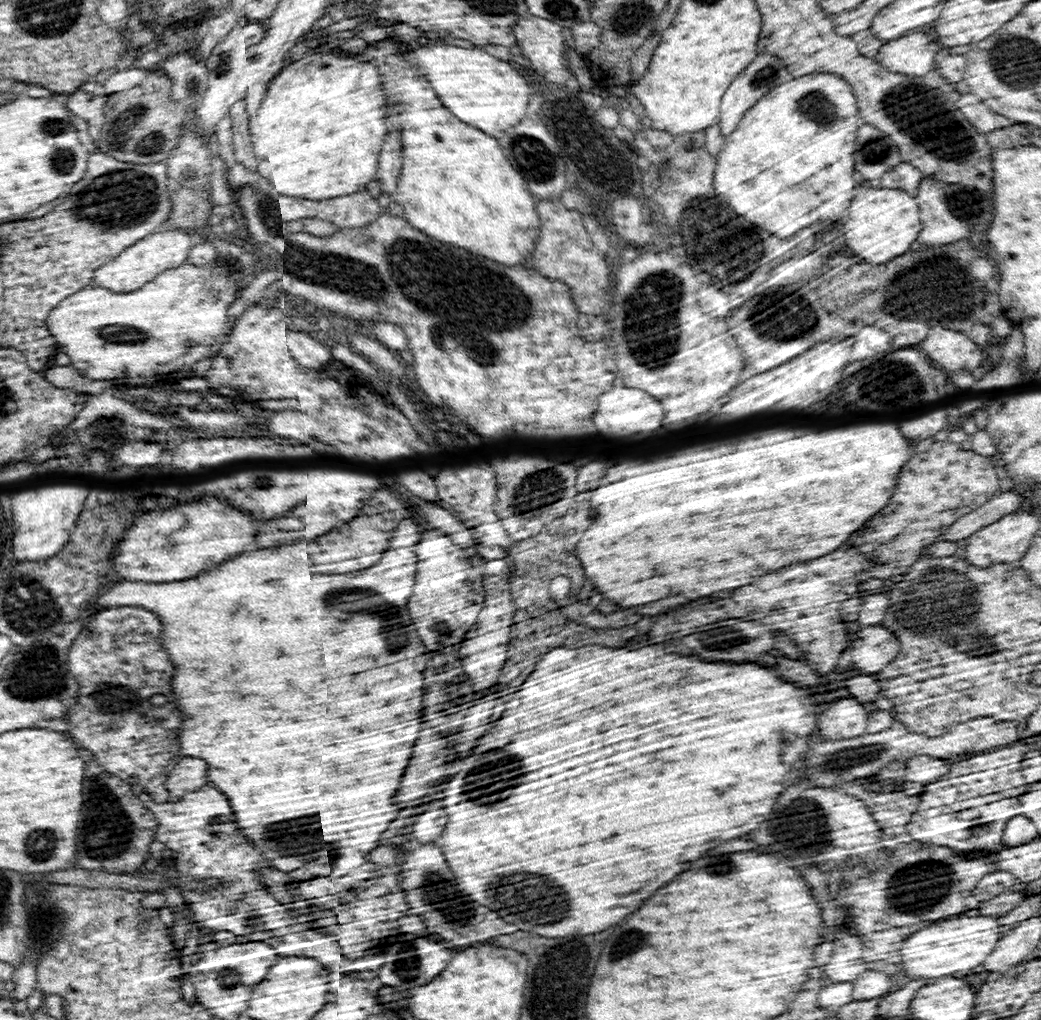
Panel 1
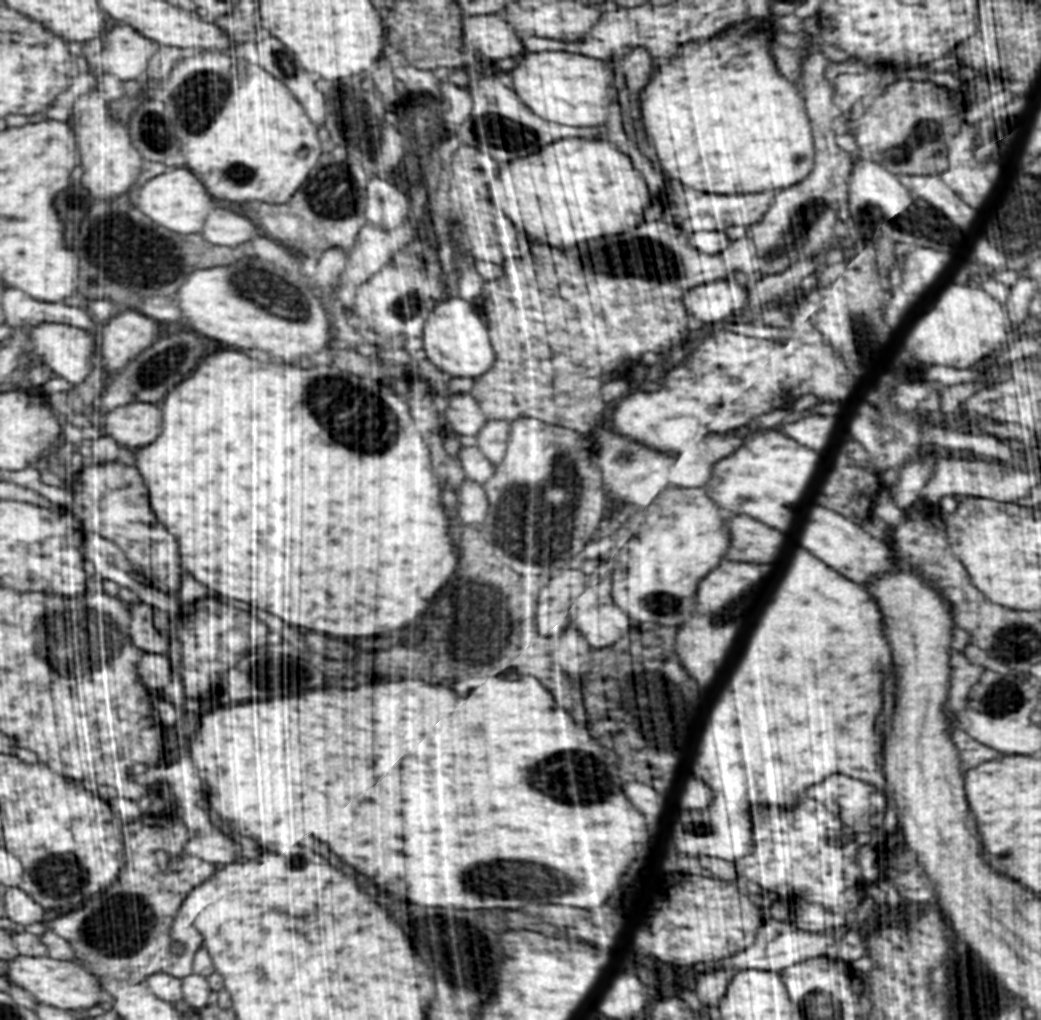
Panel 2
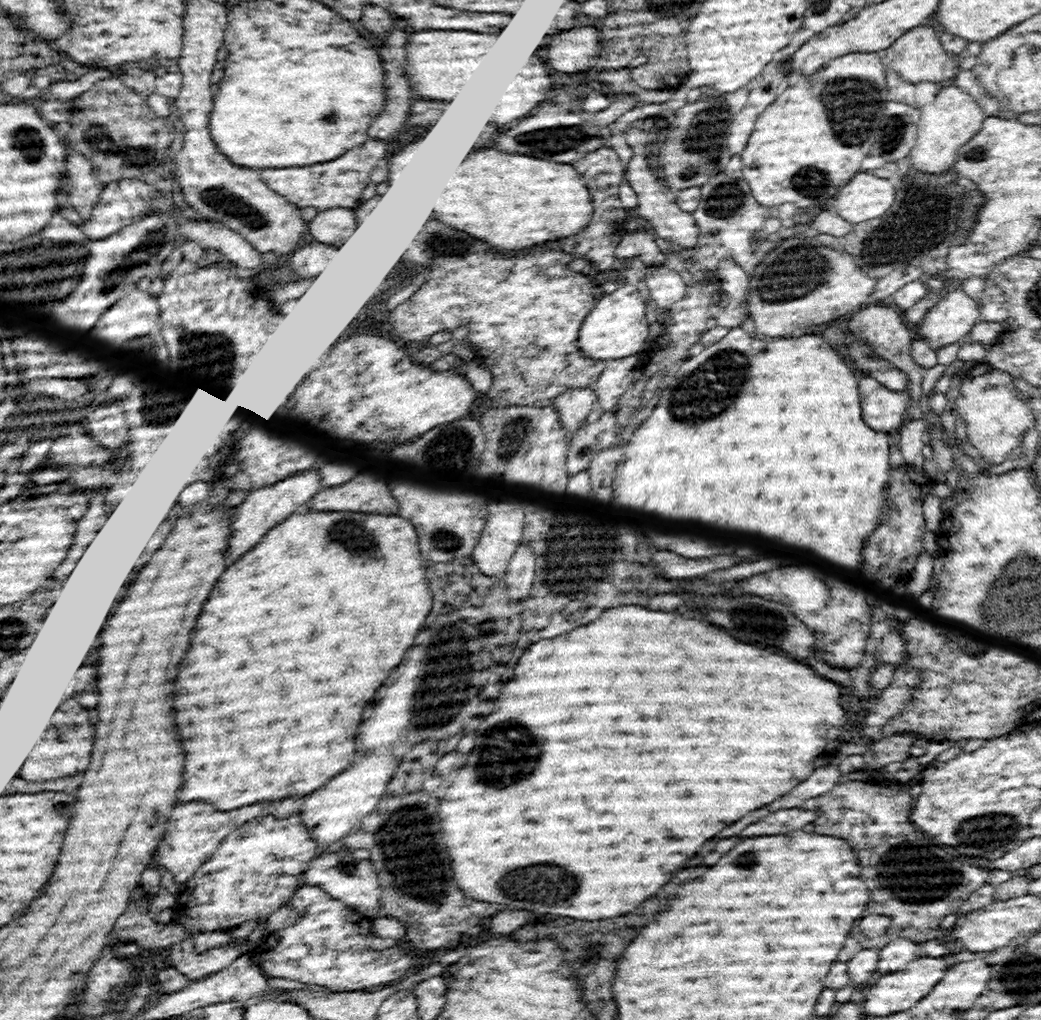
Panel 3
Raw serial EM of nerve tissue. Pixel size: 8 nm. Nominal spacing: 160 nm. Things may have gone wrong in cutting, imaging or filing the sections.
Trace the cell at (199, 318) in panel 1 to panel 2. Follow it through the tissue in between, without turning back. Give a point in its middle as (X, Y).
(967, 322)

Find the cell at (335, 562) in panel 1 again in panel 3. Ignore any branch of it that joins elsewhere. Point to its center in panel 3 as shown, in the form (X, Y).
(367, 493)

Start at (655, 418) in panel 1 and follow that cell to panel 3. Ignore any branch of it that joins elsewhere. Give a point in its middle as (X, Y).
(614, 327)

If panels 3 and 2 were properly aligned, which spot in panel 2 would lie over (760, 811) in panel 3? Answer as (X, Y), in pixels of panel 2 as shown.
(262, 845)

